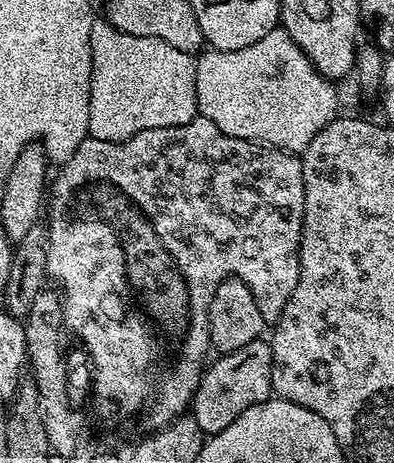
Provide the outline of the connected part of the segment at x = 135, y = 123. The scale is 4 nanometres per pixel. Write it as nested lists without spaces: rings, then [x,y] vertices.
[[[102,17],[95,18],[90,44],[92,45],[92,77],[90,78],[89,138],[122,143],[144,129],[175,127],[199,118],[195,56],[180,53],[180,49],[172,49],[168,41],[125,35]]]

